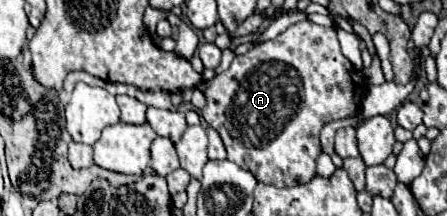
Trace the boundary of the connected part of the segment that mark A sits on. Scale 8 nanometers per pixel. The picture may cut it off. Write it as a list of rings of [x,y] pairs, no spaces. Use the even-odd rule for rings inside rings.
[[[299,21],[279,33],[275,39],[235,57],[227,71],[207,81],[207,89],[203,91],[207,105],[199,113],[203,121],[221,135],[229,161],[237,163],[245,171],[251,171],[257,181],[275,187],[289,187],[307,183],[315,175],[315,159],[321,153],[321,127],[329,121],[345,119],[357,113],[363,93],[365,79],[341,53],[335,29],[311,21]]]

